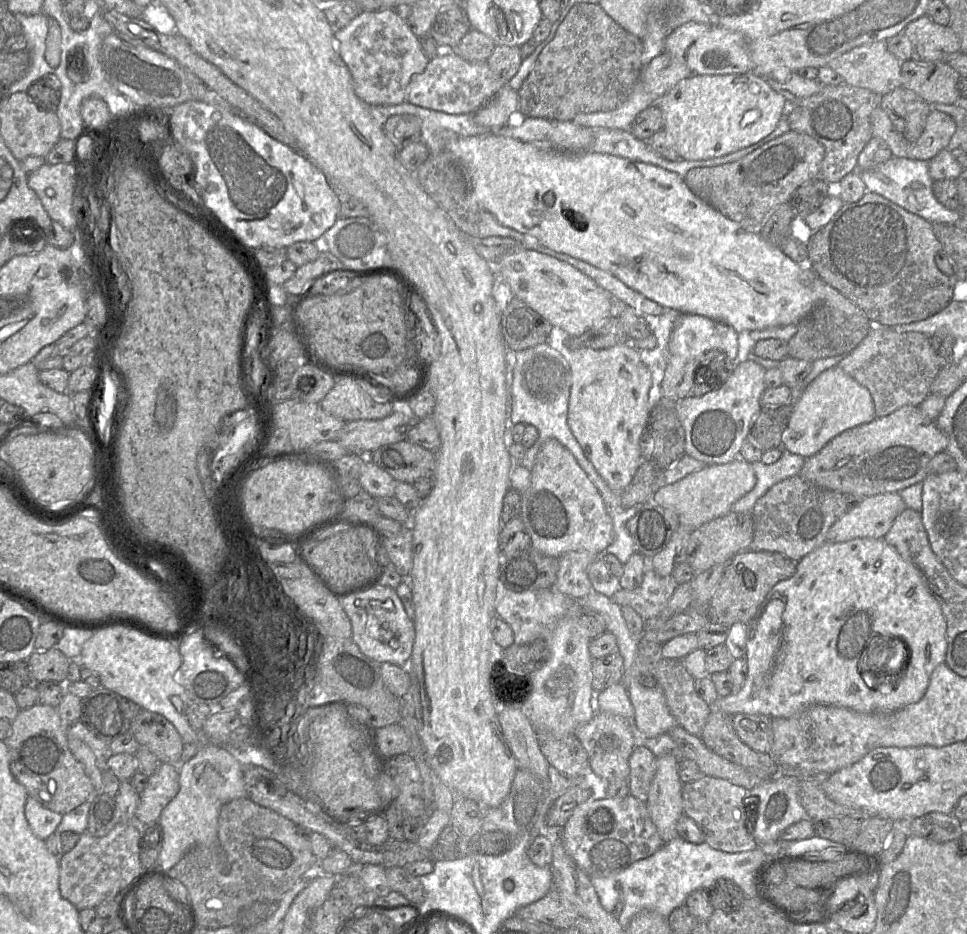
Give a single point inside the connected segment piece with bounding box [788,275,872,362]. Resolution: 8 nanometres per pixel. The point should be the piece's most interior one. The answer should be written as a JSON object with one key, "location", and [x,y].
{"location":[836,326]}

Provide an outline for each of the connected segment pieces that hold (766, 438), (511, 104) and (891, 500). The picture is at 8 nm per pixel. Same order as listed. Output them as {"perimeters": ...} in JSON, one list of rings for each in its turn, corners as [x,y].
{"perimeters":[[[[793,403],[763,406],[756,416],[749,432],[755,440],[755,445],[763,451],[781,447],[782,434],[789,424],[793,410]]],[[[505,84],[492,99],[473,113],[473,118],[481,126],[498,128],[505,125],[518,108],[518,91]]],[[[898,492],[867,497],[859,506],[847,510],[828,530],[826,542],[839,543],[855,538],[884,538],[897,516],[907,509]]]]}

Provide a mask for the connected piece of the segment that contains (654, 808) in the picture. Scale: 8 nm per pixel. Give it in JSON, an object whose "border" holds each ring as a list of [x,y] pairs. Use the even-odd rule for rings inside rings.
{"border":[[[672,754],[657,757],[656,773],[646,799],[648,812],[664,844],[677,837],[677,823],[684,815],[682,798],[684,784],[680,780],[678,771],[680,759],[684,758]]]}

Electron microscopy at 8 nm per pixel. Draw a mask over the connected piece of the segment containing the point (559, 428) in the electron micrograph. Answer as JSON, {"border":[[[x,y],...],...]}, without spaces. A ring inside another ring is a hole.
{"border":[[[547,344],[515,352],[515,366],[510,387],[510,425],[529,424],[537,428],[538,439],[527,449],[520,465],[531,470],[541,446],[550,438],[557,439],[576,458],[588,478],[600,492],[609,515],[614,515],[621,505],[622,494],[612,491],[585,456],[568,425],[568,405],[571,388],[571,371],[565,357]]]}

